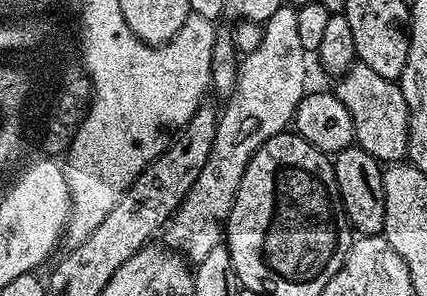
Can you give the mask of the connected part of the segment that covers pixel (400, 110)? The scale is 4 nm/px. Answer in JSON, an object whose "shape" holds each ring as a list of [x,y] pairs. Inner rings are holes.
{"shape":[[[355,62],[337,80],[336,94],[344,101],[344,109],[354,118],[354,138],[357,146],[383,165],[401,163],[410,150],[410,114],[401,86],[395,80],[380,77],[368,65]]]}

